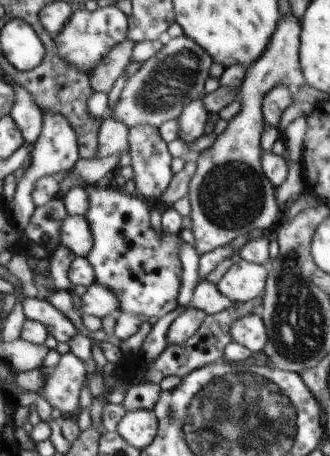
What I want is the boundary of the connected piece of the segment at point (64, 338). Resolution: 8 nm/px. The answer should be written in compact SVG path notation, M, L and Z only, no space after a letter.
M24 297L21 304L24 316L42 323L57 341L68 342L76 336L78 330L74 324L46 299Z

